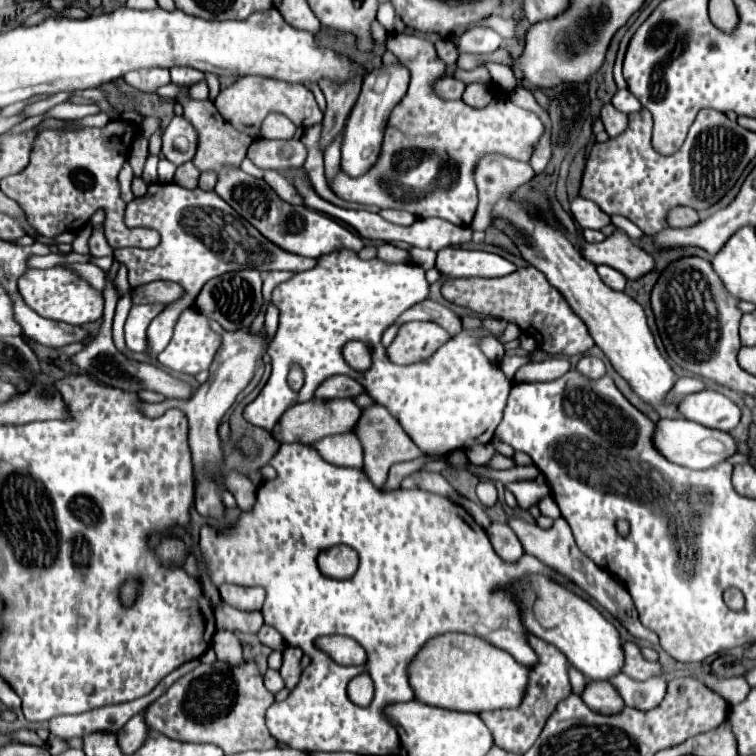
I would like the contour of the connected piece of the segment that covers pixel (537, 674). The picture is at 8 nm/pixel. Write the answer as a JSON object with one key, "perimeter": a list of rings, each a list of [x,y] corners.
{"perimeter":[[[528,635],[528,641],[532,643],[532,649],[536,649],[540,665],[534,665],[528,673],[528,693],[524,695],[524,701],[516,709],[496,709],[488,713],[478,713],[486,727],[490,729],[494,745],[518,755],[524,755],[534,745],[556,705],[572,693],[568,681],[568,659],[554,645],[548,645],[546,641],[536,639],[534,635]]]}

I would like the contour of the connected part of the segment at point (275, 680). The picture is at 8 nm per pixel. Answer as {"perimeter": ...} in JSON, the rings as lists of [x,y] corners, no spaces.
{"perimeter":[[[266,671],[266,675],[264,675],[264,685],[266,685],[266,689],[268,689],[270,693],[278,693],[278,691],[284,687],[284,681],[282,681],[282,677],[280,677],[278,671]]]}

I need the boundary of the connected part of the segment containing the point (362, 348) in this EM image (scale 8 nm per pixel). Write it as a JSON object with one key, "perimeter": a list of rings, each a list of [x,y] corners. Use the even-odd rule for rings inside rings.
{"perimeter":[[[360,341],[346,343],[346,347],[344,347],[344,359],[356,371],[366,371],[370,367],[370,363],[372,363],[370,361],[370,349],[364,343],[360,343]]]}

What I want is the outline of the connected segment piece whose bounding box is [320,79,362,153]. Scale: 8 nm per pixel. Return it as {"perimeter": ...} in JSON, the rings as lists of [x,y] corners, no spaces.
{"perimeter":[[[326,79],[320,81],[320,89],[328,101],[328,109],[324,113],[324,133],[320,133],[320,151],[322,153],[342,133],[344,123],[358,99],[360,83],[362,83],[360,79],[348,81],[344,85],[336,85]]]}

